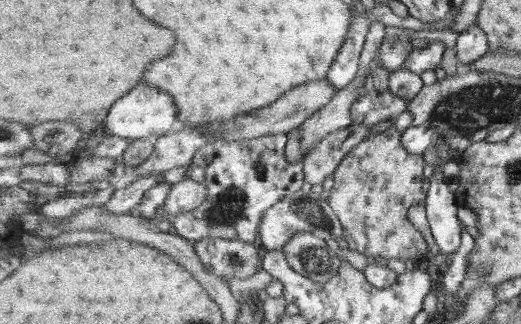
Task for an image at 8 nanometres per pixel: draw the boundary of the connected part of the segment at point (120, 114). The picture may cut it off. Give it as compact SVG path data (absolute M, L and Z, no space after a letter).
M139 84L114 103L104 124L109 135L127 138L130 141L140 138L153 141L156 137L168 134L176 119L178 119L178 105L168 91L154 88L149 84Z

